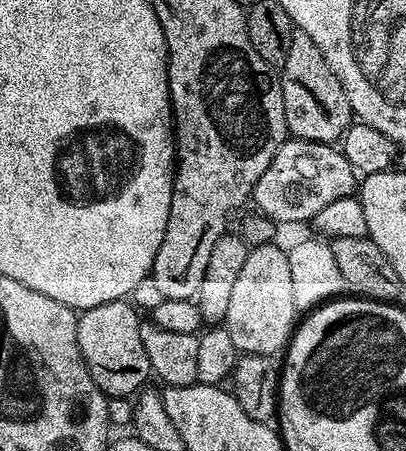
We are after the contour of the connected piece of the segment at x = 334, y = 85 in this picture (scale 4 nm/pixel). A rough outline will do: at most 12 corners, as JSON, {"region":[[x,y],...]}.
{"region":[[294,28],[279,73],[286,130],[340,142],[354,113],[315,41]]}

